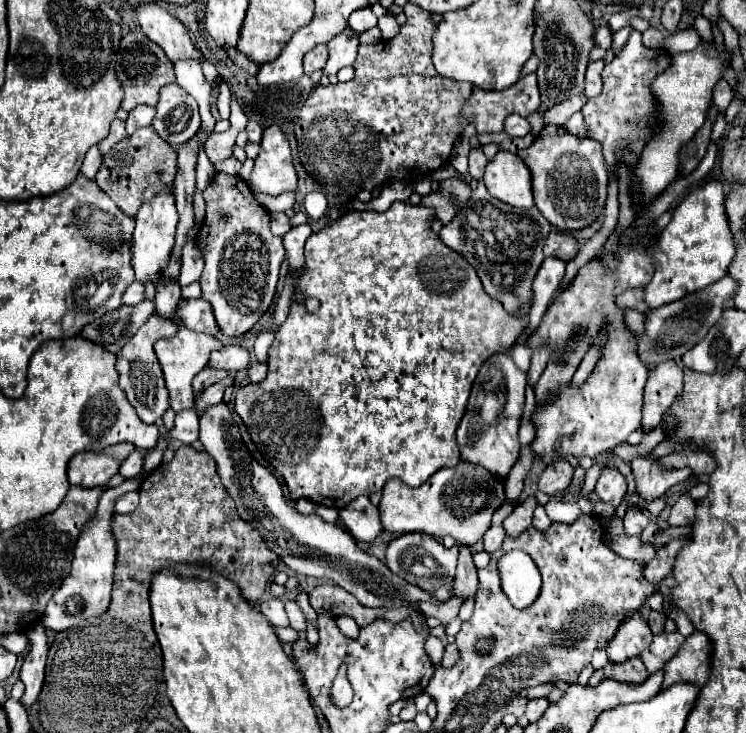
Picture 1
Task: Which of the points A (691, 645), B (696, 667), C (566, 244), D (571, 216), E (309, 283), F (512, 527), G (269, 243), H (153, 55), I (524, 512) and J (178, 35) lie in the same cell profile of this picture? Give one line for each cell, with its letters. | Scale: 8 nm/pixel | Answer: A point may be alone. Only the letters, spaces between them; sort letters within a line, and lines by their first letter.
A B
C
D
E
F I
G
H
J

